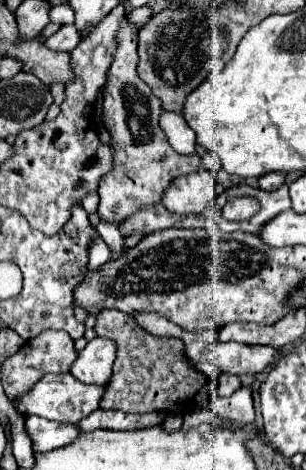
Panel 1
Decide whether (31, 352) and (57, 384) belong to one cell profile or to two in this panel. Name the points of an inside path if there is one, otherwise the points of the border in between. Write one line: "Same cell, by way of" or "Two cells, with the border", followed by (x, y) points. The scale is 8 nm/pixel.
Two cells, with the border (15, 403), (16, 400), (19, 400), (21, 397), (23, 397), (23, 395), (26, 395), (29, 391), (31, 391), (31, 389), (45, 375), (70, 372)

